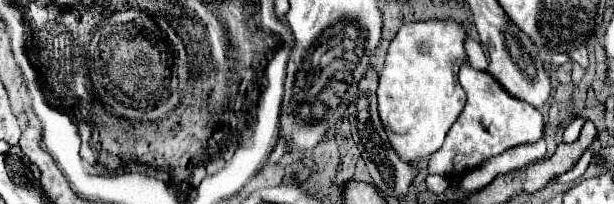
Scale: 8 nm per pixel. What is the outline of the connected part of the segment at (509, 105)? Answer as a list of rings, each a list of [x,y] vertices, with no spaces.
[[[463,64],[459,82],[467,94],[467,104],[459,118],[453,122],[443,146],[429,158],[429,174],[445,174],[449,178],[457,178],[483,164],[485,160],[505,152],[507,148],[541,140],[545,126],[541,112],[505,92],[489,72],[479,72],[469,64]]]

